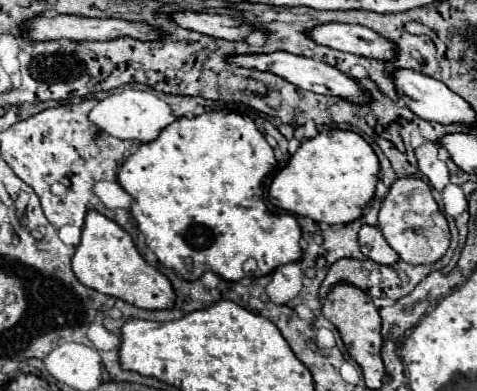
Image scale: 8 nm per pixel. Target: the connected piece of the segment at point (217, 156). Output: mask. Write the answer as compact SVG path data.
M228 110L210 111L196 116L196 118L180 118L176 122L172 122L168 128L164 128L164 132L152 140L152 142L146 142L142 144L126 162L124 166L120 168L118 172L118 184L132 196L132 218L138 222L138 228L140 232L144 234L146 238L146 244L150 246L150 250L158 256L158 260L166 266L166 268L172 268L176 272L182 272L184 274L184 280L188 282L194 282L198 280L204 272L214 272L218 274L222 280L230 280L230 282L238 282L242 280L246 274L242 270L242 264L248 260L248 258L254 258L258 262L258 270L266 276L266 274L272 274L278 266L284 266L284 264L290 264L290 262L298 262L302 258L302 248L300 248L300 238L302 238L302 230L300 230L300 224L290 213L276 214L268 210L268 206L264 204L264 198L262 198L262 188L264 188L264 178L268 174L272 174L276 168L276 158L274 158L274 150L272 146L266 142L264 134L258 130L256 122L250 118L250 116L242 116L242 114L236 114L236 112Z

